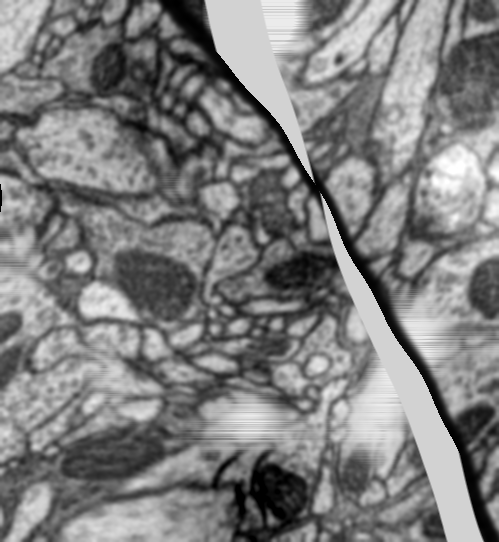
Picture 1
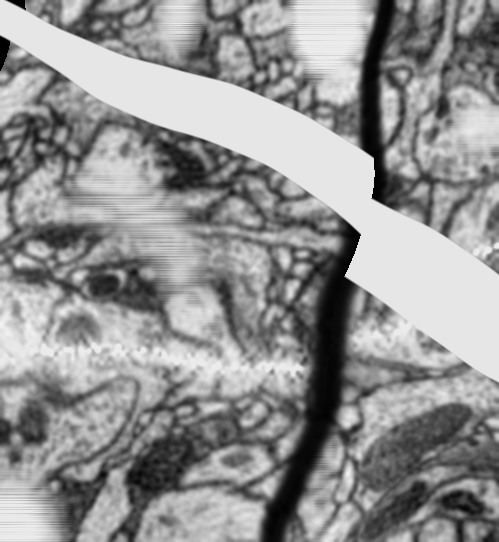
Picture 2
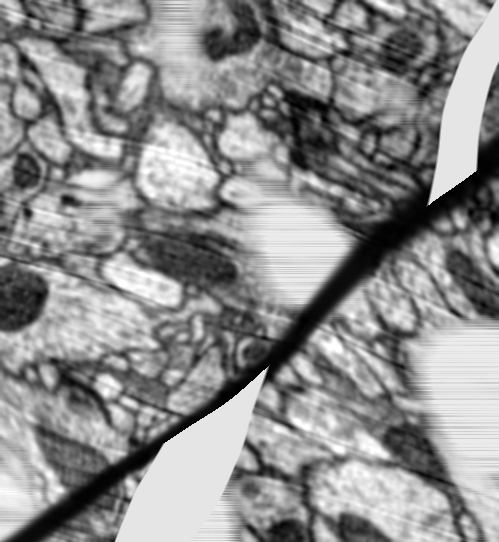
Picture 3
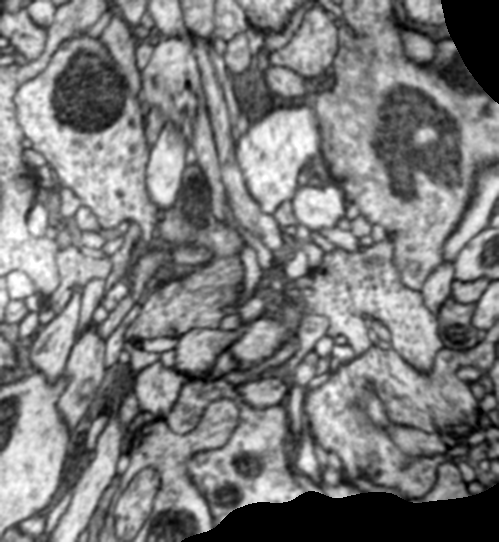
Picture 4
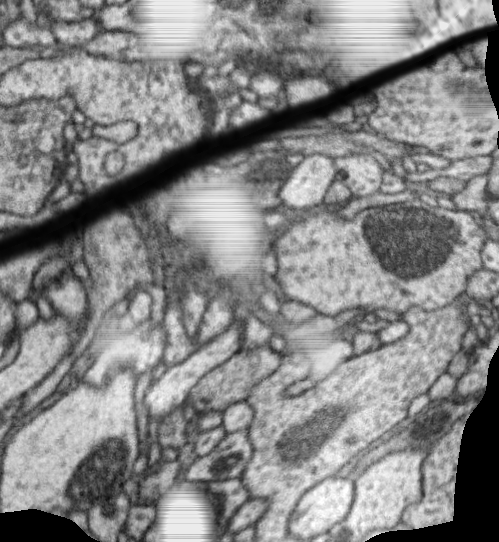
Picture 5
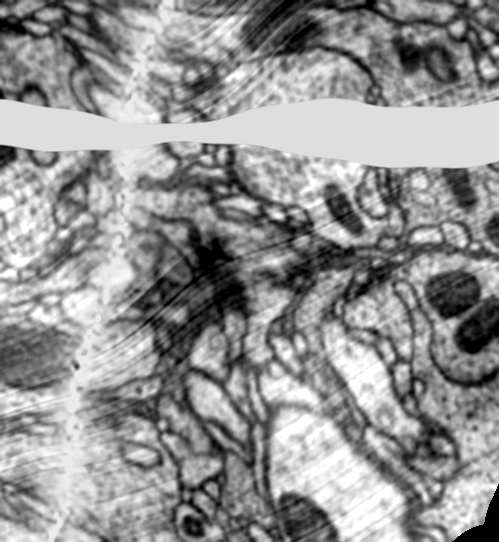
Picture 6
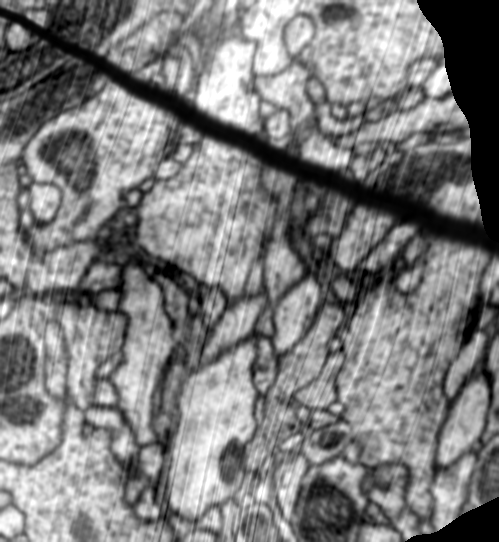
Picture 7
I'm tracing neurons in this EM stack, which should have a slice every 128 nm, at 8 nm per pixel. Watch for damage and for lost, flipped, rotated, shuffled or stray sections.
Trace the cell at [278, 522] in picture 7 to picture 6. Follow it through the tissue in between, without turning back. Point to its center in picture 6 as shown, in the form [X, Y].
[264, 541]

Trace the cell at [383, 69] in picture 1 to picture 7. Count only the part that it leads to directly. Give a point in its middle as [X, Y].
[278, 125]

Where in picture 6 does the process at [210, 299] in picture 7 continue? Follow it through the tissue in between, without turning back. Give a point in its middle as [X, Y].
[284, 349]

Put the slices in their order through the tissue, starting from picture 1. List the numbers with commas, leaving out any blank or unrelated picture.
1, 2, 3, 4, 5, 6, 7

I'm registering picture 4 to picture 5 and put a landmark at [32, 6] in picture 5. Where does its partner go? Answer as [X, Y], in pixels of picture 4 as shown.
[474, 342]

